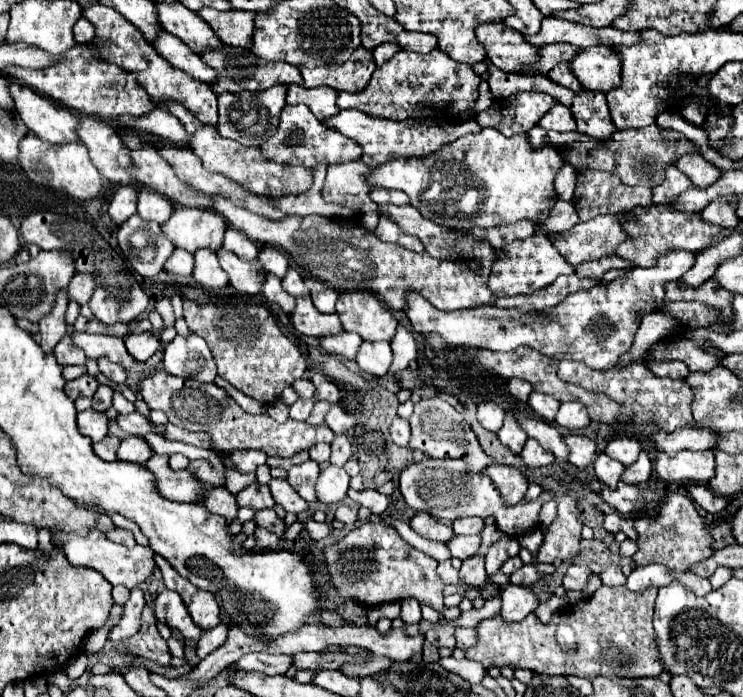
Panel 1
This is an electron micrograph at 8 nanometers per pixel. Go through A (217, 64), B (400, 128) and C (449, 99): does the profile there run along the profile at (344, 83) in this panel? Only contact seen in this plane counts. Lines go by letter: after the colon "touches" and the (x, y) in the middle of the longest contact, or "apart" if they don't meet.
A: touches (301, 76)
B: apart
C: touches (359, 89)

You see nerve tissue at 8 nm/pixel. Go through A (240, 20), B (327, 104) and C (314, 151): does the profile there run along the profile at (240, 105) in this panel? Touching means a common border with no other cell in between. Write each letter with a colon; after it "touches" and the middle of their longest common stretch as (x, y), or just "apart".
A: apart
B: touches (286, 94)
C: touches (276, 128)

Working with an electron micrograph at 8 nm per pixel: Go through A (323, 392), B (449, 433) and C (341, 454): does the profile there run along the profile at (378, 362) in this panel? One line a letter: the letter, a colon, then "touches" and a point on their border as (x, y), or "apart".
A: apart
B: apart
C: apart

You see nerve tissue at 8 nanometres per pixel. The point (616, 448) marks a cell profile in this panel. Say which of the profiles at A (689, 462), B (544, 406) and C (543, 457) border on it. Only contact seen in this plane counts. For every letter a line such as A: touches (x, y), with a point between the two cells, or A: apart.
A: apart
B: apart
C: apart

